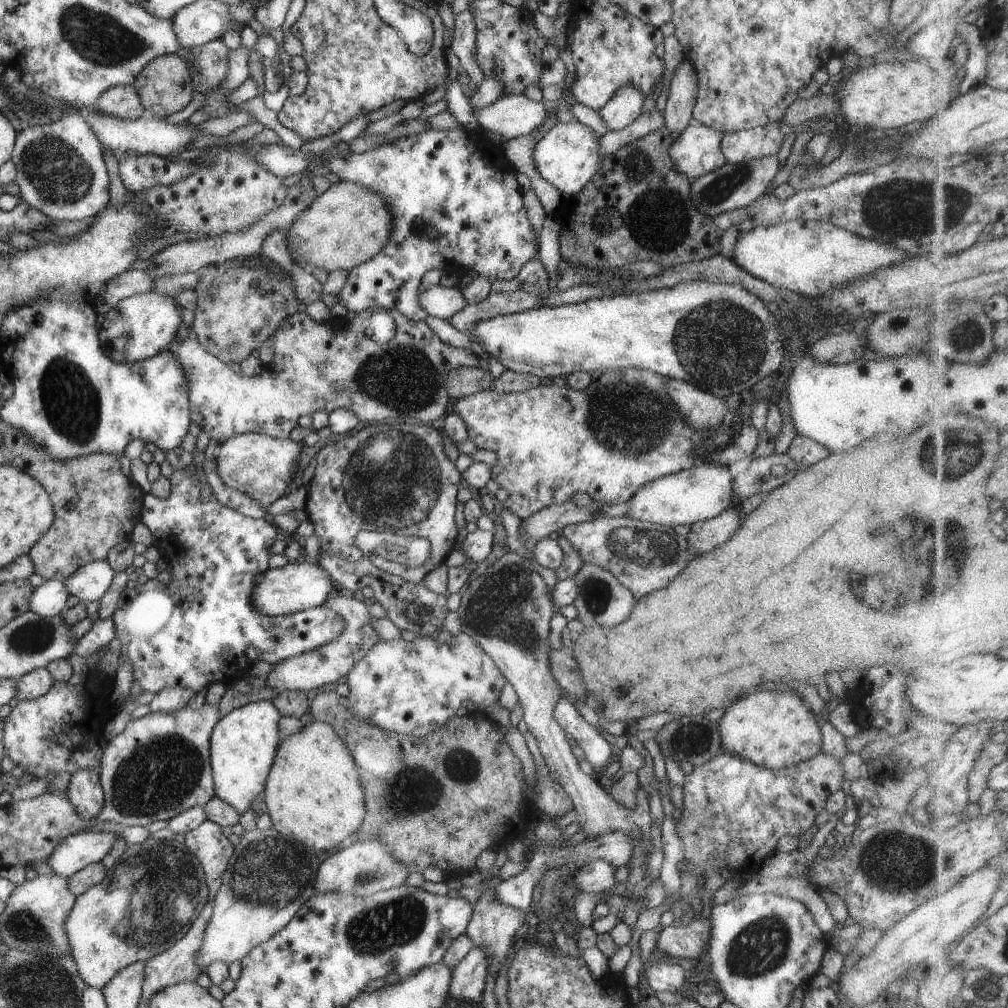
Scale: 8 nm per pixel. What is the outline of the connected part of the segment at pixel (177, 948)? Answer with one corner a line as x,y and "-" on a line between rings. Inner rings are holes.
207,901
207,906
204,905
199,916
195,917
195,920
190,924
187,932
175,944
172,944
165,952
153,956
144,962
143,968
143,980
141,984
141,1000
143,1002
148,1002
149,998
153,996
155,992
159,992
161,988
165,986
174,985
177,983
184,982
195,982
201,970
197,968
195,964
195,956
197,956
197,950
201,946
201,940
203,940
203,930
205,930
205,924
211,916
211,911
213,908
213,901

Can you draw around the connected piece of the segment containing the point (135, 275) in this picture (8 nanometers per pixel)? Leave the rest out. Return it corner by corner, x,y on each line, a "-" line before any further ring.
128,269
107,280
103,291
110,299
118,301
138,293
149,292
151,286
152,280
149,280
144,269

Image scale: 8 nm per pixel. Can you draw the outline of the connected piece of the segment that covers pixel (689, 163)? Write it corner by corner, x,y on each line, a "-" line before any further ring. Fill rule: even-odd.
697,124
686,126
670,144
667,154
673,168
685,176
685,180
721,168
725,157
721,154
721,131

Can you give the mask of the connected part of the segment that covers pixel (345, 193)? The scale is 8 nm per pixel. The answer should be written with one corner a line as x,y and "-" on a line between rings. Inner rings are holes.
340,181
331,183
323,194
316,196
307,208
303,208
298,216
293,218
293,224
289,224
285,232
285,246
291,260
307,274
311,274
313,268
323,268
325,272
339,269
349,272
354,266
373,258
383,248
389,236
389,224
391,216
383,196
369,188
361,188
354,182

